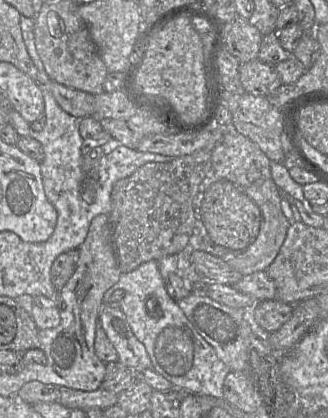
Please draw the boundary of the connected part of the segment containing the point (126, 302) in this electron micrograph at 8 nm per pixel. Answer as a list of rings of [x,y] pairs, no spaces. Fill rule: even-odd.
[[[147,261],[130,272],[122,273],[117,283],[113,285],[113,290],[118,289],[124,291],[124,298],[115,300],[111,306],[124,312],[134,335],[146,348],[151,360],[151,368],[171,382],[174,389],[193,394],[207,394],[216,398],[223,397],[223,383],[231,370],[219,359],[214,348],[197,332],[177,301],[169,295],[158,262]]]

